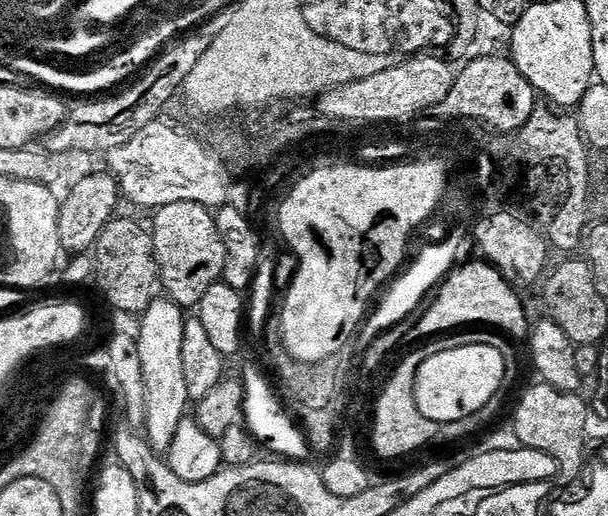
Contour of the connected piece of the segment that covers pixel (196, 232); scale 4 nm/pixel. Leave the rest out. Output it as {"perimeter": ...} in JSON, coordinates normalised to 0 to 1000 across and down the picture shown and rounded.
{"perimeter":[[[286,391],[255,409],[248,432],[250,467],[253,469],[257,512],[265,525],[266,550],[275,576],[304,601],[327,595],[332,578],[345,554],[360,548],[373,519],[375,494],[370,473],[359,453],[357,430],[347,405],[322,391]]]}

